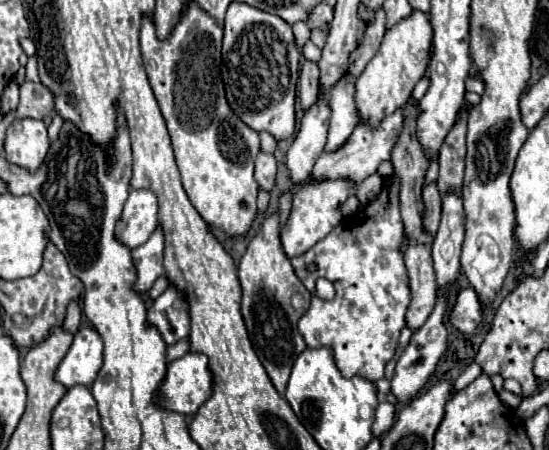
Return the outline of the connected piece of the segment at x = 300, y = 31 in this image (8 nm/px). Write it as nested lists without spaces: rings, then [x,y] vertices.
[[[298,21],[298,23],[294,23],[294,25],[292,25],[292,29],[294,29],[296,45],[298,45],[298,47],[302,47],[302,45],[310,39],[310,27],[308,27],[304,21]]]

